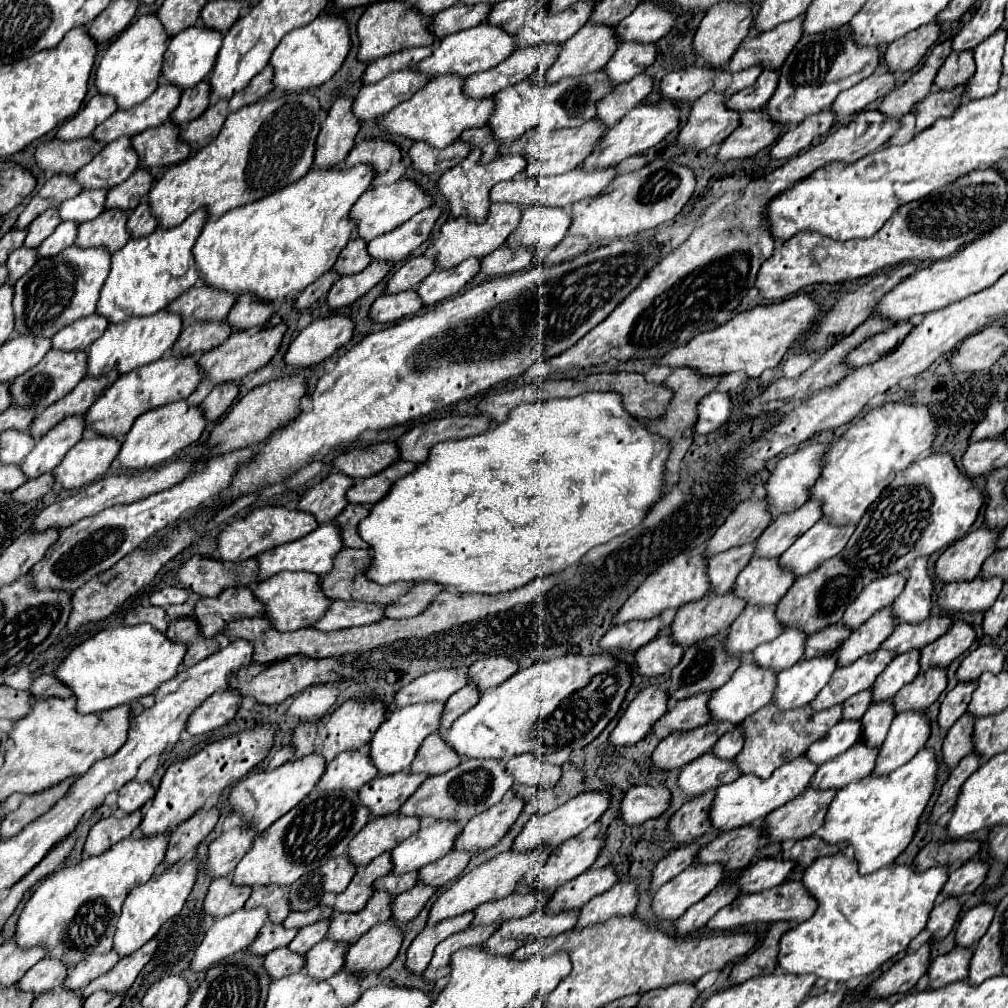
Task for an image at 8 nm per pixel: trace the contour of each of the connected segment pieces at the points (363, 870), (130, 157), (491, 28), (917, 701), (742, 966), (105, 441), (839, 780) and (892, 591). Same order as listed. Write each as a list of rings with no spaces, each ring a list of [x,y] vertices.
[[[386,851],[380,857],[376,857],[374,861],[370,861],[366,867],[360,867],[358,873],[352,877],[350,885],[346,887],[346,891],[328,893],[328,895],[322,897],[320,903],[330,905],[336,913],[340,913],[340,911],[348,911],[348,913],[360,911],[374,893],[374,887],[372,887],[374,881],[382,875],[388,875],[390,869],[392,869],[390,851]]]
[[[120,137],[106,145],[88,165],[84,165],[76,179],[84,189],[112,189],[126,181],[138,167],[138,153],[130,145],[130,137]]]
[[[480,23],[476,27],[442,37],[434,45],[434,53],[430,57],[426,57],[424,61],[420,61],[418,69],[430,77],[438,77],[438,75],[446,75],[446,73],[470,77],[474,73],[480,73],[480,71],[486,71],[486,69],[498,65],[512,53],[514,53],[514,35],[506,33],[502,27],[496,27],[490,23]]]
[[[926,669],[926,673],[920,673],[894,697],[896,713],[928,709],[946,689],[946,683],[946,669]]]
[[[772,925],[762,945],[758,945],[748,957],[736,963],[736,967],[732,969],[732,981],[742,983],[750,977],[774,973],[778,967],[778,937],[782,937],[782,933],[786,933],[786,929],[790,927],[792,925]]]
[[[88,433],[54,469],[56,483],[64,489],[80,489],[82,485],[98,481],[116,459],[118,447],[122,447],[122,441],[116,437]]]
[[[858,741],[846,753],[834,757],[834,761],[826,761],[826,765],[820,765],[810,787],[820,791],[842,789],[856,779],[868,777],[874,771],[878,749],[880,747],[870,747],[868,743]]]
[[[908,569],[890,577],[880,577],[870,581],[856,597],[856,601],[846,609],[842,619],[844,625],[848,625],[850,629],[856,629],[864,621],[868,621],[878,609],[894,603],[906,585],[906,575],[908,575]]]

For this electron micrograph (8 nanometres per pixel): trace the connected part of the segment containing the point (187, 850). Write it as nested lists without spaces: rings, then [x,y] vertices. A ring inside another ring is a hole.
[[[218,807],[200,809],[190,819],[186,819],[182,825],[178,825],[170,835],[170,845],[168,845],[162,867],[166,869],[170,865],[174,865],[176,861],[194,853],[194,849],[200,845],[200,841],[214,829],[218,817],[220,817]]]

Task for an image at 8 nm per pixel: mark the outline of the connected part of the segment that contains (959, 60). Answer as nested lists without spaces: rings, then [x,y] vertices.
[[[972,51],[950,53],[950,57],[940,67],[940,71],[934,79],[934,89],[936,91],[950,91],[960,85],[966,85],[968,79],[972,77],[972,73],[974,73]]]

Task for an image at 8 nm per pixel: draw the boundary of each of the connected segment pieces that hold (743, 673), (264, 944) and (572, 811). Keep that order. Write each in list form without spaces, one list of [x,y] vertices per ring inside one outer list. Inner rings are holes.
[[[746,655],[742,665],[734,671],[732,679],[726,685],[722,685],[720,689],[714,691],[714,695],[708,703],[712,719],[730,721],[732,725],[742,723],[748,715],[756,713],[760,707],[764,707],[772,701],[774,685],[776,685],[776,673],[770,673],[770,669],[758,669],[758,665],[754,665],[752,655]]]
[[[266,921],[266,925],[260,929],[258,937],[256,937],[254,943],[248,947],[248,951],[250,951],[250,953],[266,955],[266,953],[270,953],[272,949],[278,949],[278,947],[288,945],[288,943],[296,937],[296,933],[298,933],[298,929],[284,929],[282,923]]]
[[[608,789],[584,791],[584,793],[576,795],[576,797],[572,797],[570,801],[566,801],[564,805],[560,805],[558,809],[550,811],[550,813],[542,813],[542,815],[530,817],[530,821],[524,825],[522,833],[514,841],[514,851],[530,851],[530,849],[534,849],[544,839],[550,843],[550,847],[560,845],[562,841],[582,833],[590,823],[598,821],[600,815],[608,809],[608,803],[610,803],[610,791]]]

